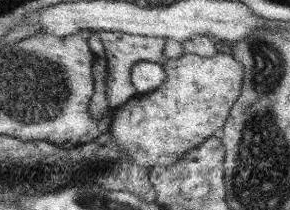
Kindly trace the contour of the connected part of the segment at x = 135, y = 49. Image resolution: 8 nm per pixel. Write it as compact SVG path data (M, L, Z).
M119 31L110 33L97 32L97 37L101 40L106 58L108 79L105 82L105 93L107 95L107 103L109 103L110 109L115 109L115 107L123 105L127 99L137 94L133 85L129 82L133 64L137 63L137 61L149 61L162 65L167 60L162 54L164 38L133 36L119 33Z

